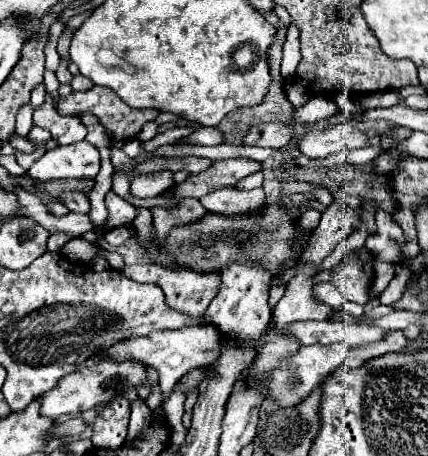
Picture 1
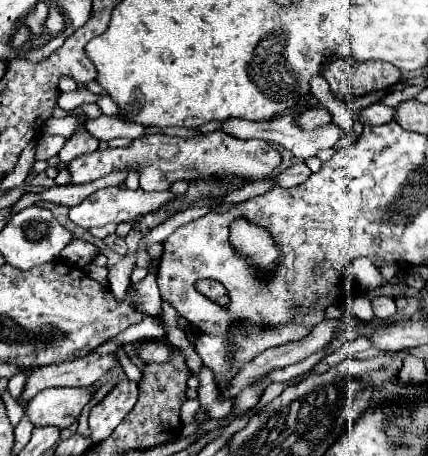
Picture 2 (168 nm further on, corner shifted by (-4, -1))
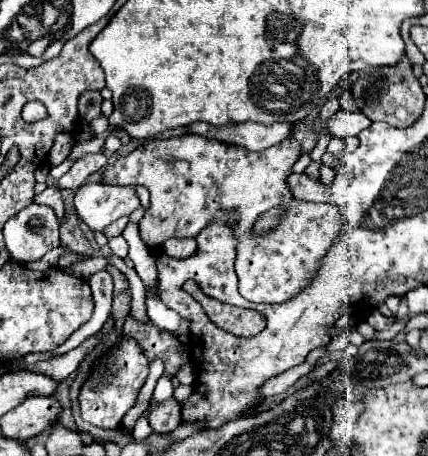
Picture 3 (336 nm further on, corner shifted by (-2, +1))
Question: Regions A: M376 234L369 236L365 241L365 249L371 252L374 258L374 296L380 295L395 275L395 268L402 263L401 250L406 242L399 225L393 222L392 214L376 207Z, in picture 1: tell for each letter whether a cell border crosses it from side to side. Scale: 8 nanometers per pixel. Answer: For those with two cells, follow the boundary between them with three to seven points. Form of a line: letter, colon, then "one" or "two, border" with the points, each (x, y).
A: one

